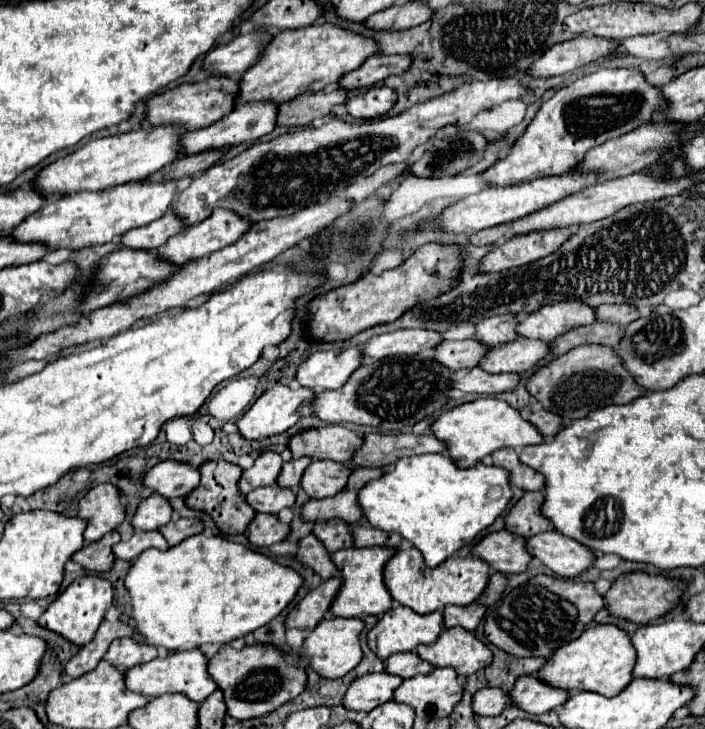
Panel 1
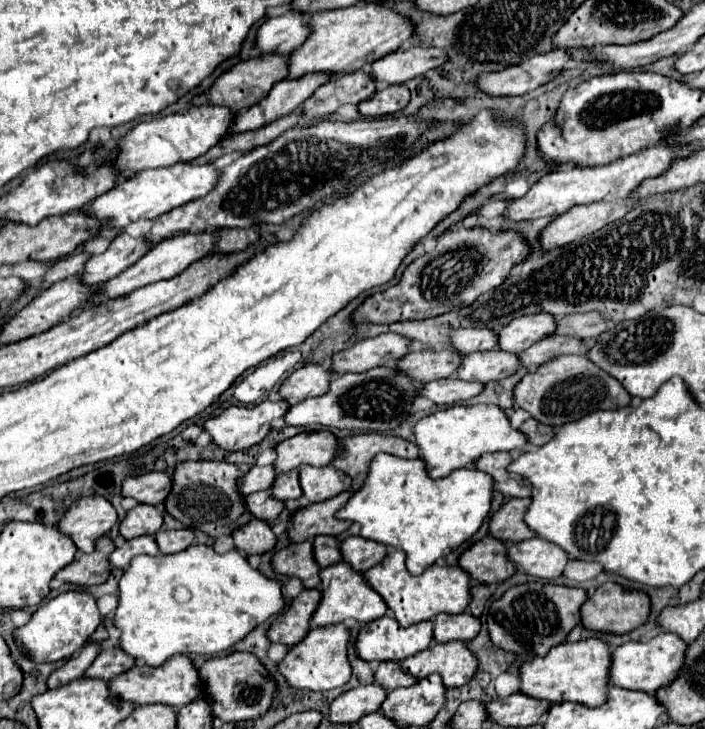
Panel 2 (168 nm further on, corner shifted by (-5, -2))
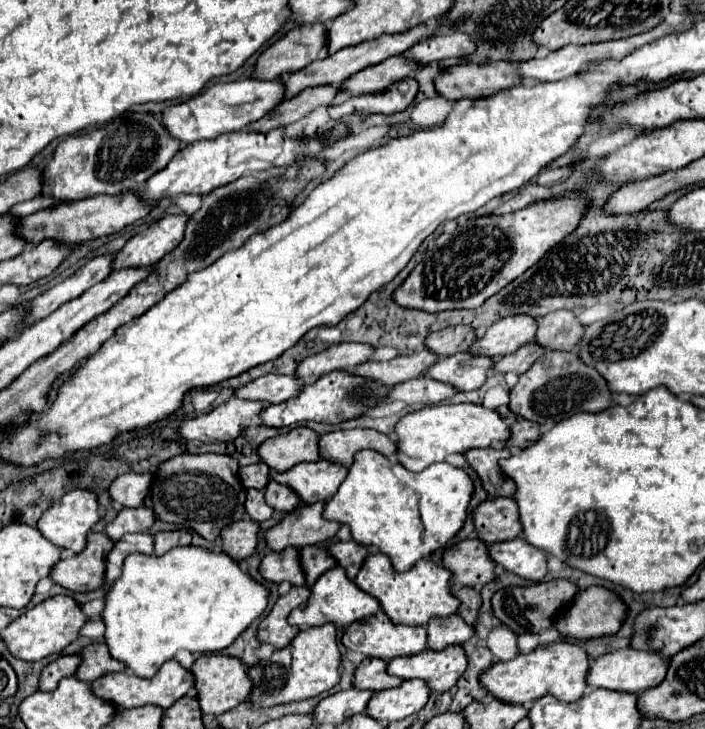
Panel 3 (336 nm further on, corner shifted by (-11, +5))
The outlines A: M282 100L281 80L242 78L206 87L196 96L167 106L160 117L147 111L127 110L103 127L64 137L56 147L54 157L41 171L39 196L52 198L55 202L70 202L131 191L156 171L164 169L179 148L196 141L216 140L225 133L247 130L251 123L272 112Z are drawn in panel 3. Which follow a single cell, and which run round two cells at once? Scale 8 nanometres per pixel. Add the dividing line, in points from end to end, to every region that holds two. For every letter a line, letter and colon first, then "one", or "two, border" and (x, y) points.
A: two, border (160, 117), (163, 129), (182, 146)

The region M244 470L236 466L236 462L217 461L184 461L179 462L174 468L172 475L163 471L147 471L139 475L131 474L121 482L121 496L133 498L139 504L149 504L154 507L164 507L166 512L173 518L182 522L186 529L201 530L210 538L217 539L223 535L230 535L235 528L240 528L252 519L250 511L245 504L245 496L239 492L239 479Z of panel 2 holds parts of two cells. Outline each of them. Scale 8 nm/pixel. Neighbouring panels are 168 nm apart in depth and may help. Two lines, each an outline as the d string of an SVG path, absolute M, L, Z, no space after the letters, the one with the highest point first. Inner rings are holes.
M218 459L217 461L184 461L179 462L171 475L170 492L167 492L162 507L173 518L182 522L186 529L195 531L201 530L210 538L217 539L223 535L230 535L235 528L240 528L252 519L250 511L245 504L245 496L239 492L239 479L243 476L244 470L236 466L236 462L227 462Z
M163 471L131 474L121 482L121 496L161 508L170 492L171 475Z

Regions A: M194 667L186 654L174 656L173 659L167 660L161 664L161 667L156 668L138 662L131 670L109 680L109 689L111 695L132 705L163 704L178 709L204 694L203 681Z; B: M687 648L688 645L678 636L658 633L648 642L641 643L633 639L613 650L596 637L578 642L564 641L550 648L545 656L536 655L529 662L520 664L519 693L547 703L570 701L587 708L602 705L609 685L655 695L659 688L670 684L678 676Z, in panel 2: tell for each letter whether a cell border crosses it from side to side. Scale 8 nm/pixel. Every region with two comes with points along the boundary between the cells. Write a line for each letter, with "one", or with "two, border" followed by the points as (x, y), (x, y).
A: one
B: two, border (612, 650), (610, 652), (609, 667), (606, 671), (609, 684)

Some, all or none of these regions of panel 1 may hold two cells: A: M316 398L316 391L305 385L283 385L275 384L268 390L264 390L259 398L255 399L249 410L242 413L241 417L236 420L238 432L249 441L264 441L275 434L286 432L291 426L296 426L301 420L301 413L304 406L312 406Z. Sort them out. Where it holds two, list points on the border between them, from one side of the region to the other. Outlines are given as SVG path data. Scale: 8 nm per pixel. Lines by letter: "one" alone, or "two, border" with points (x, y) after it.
A: one

